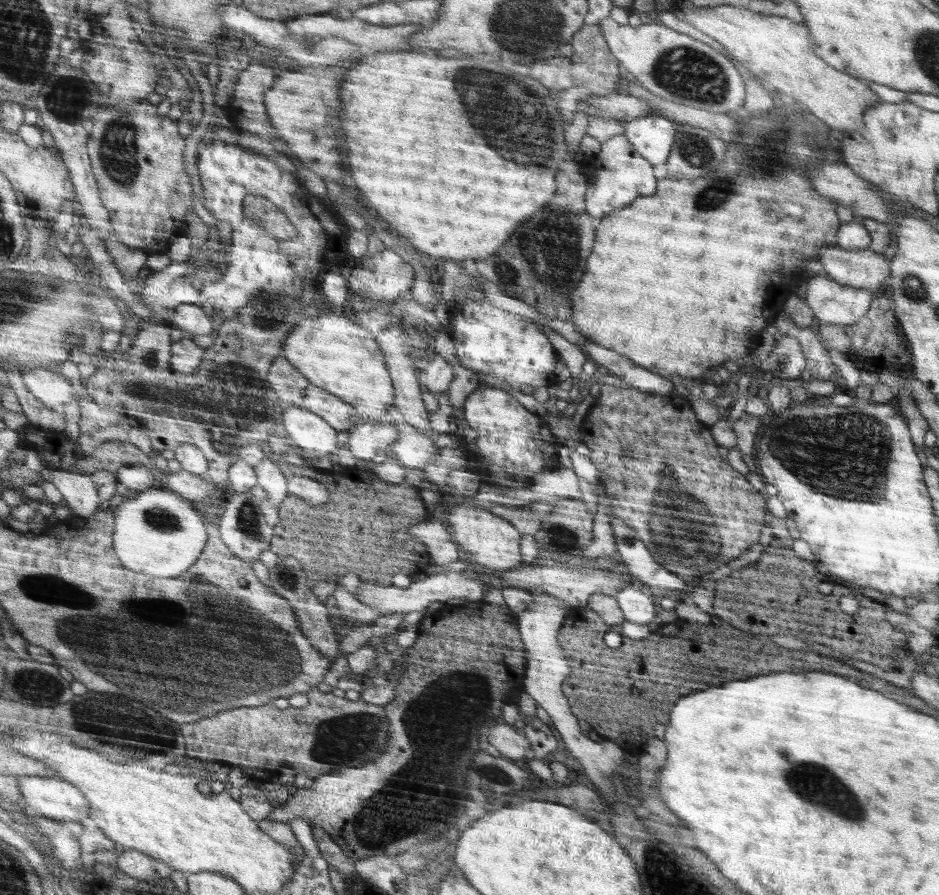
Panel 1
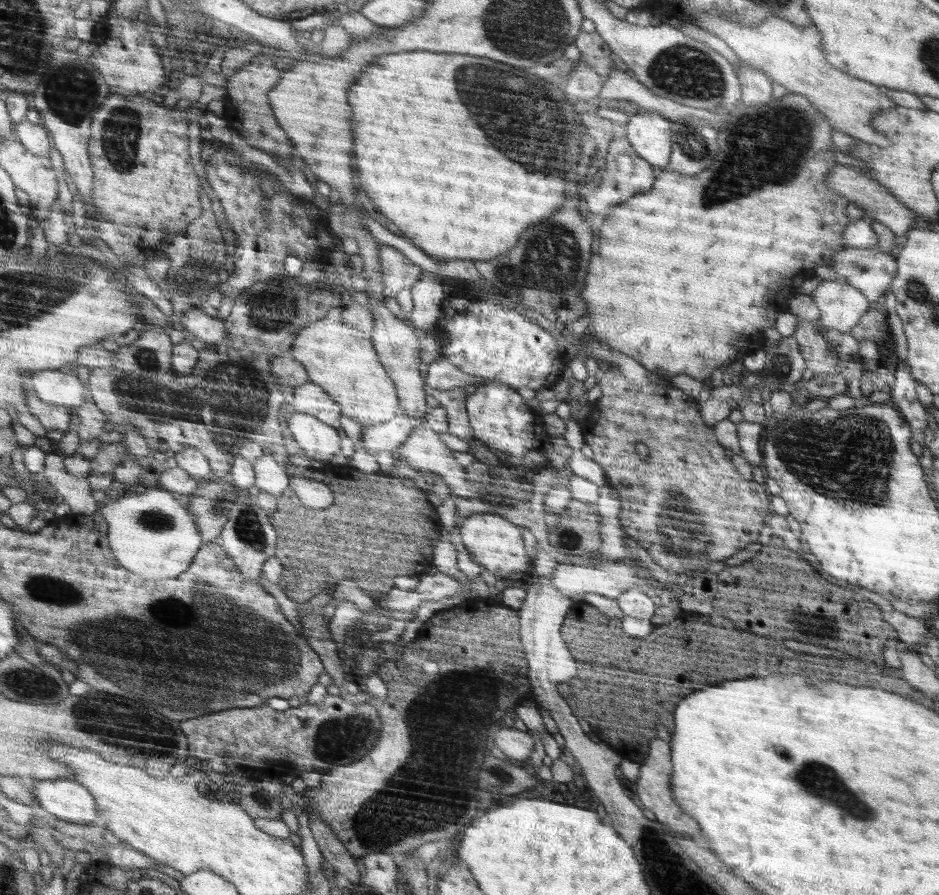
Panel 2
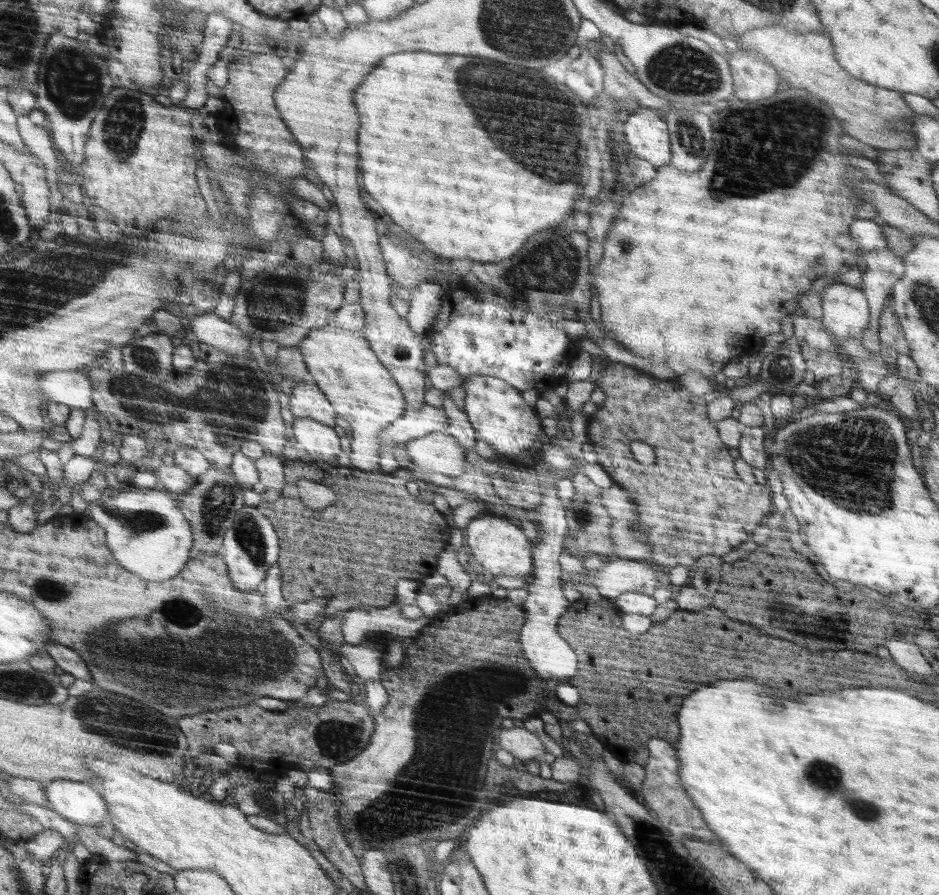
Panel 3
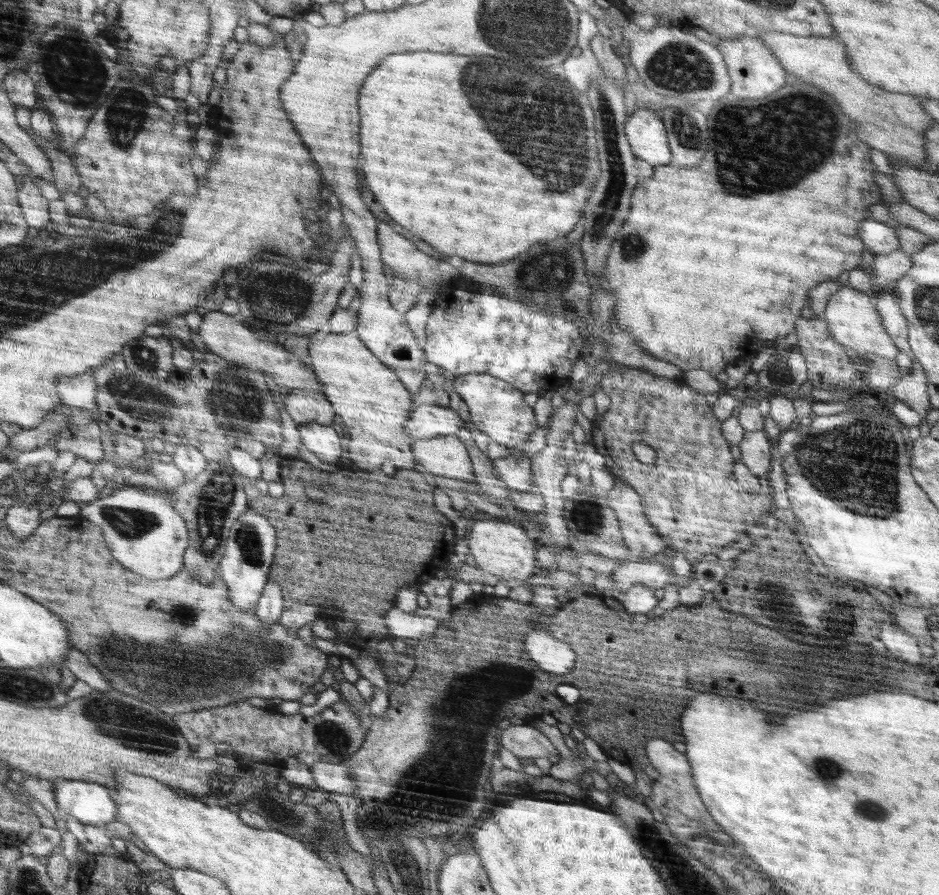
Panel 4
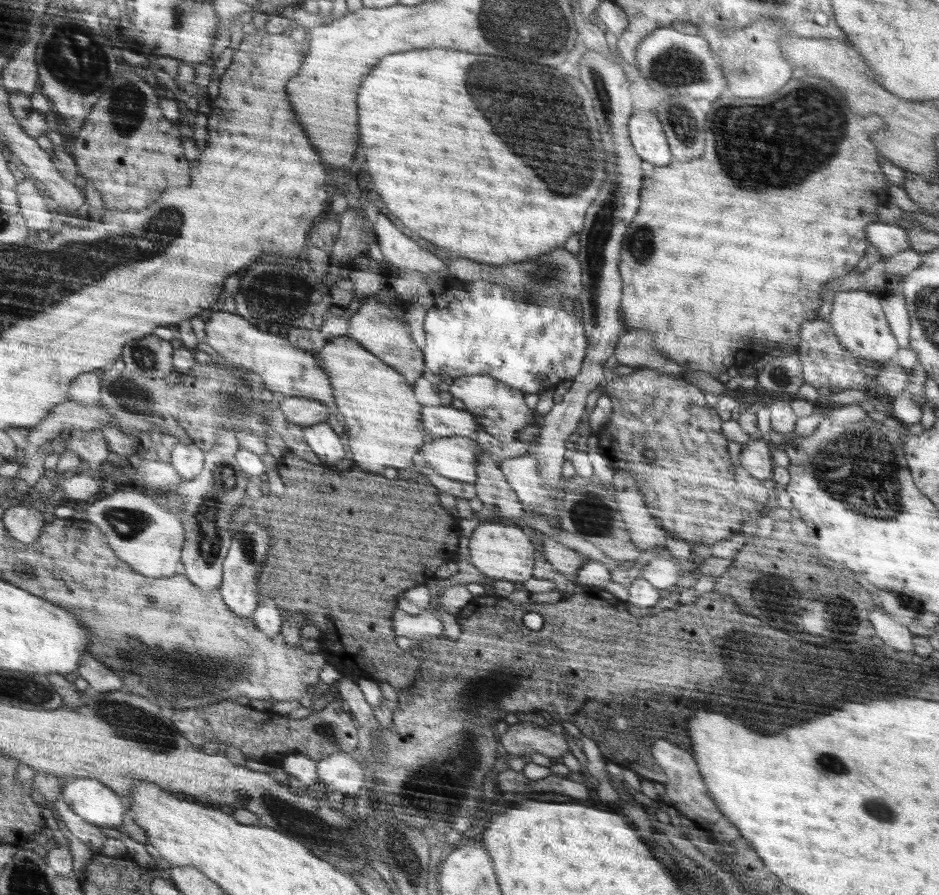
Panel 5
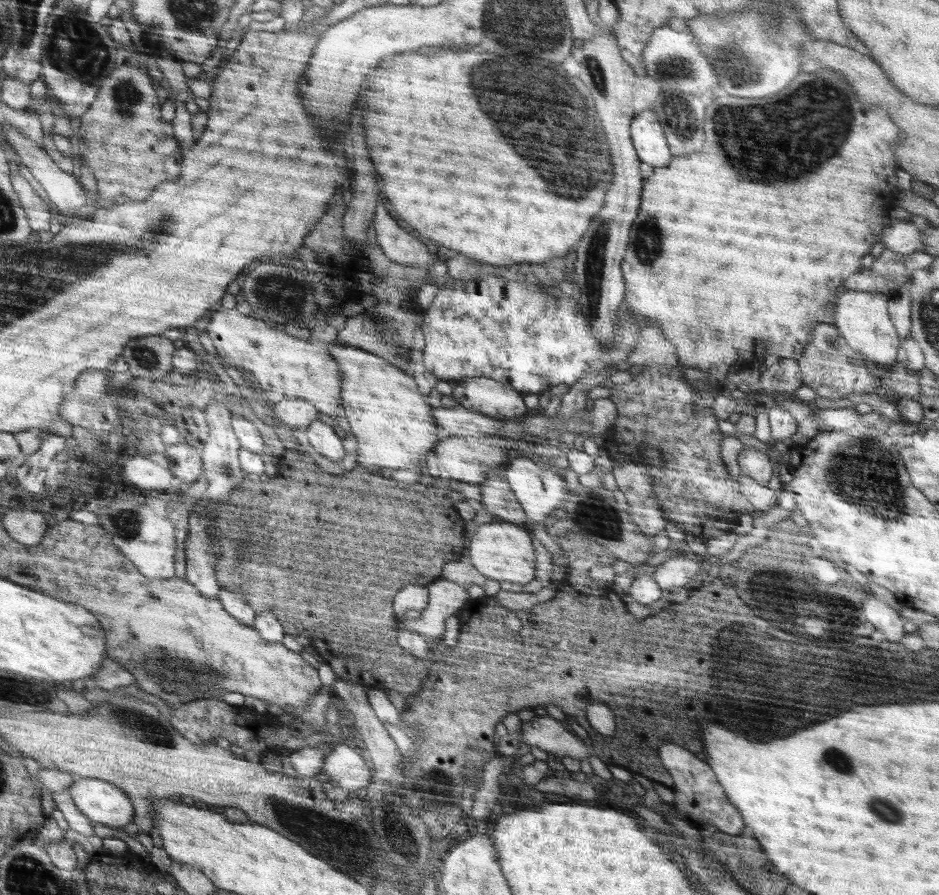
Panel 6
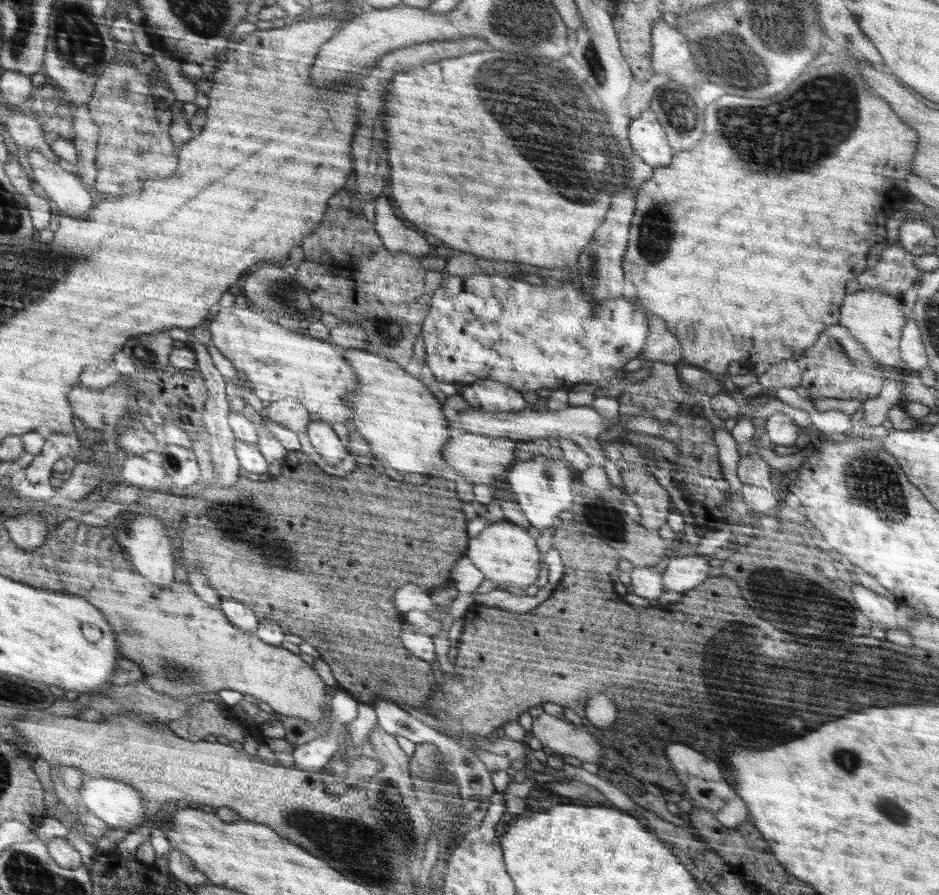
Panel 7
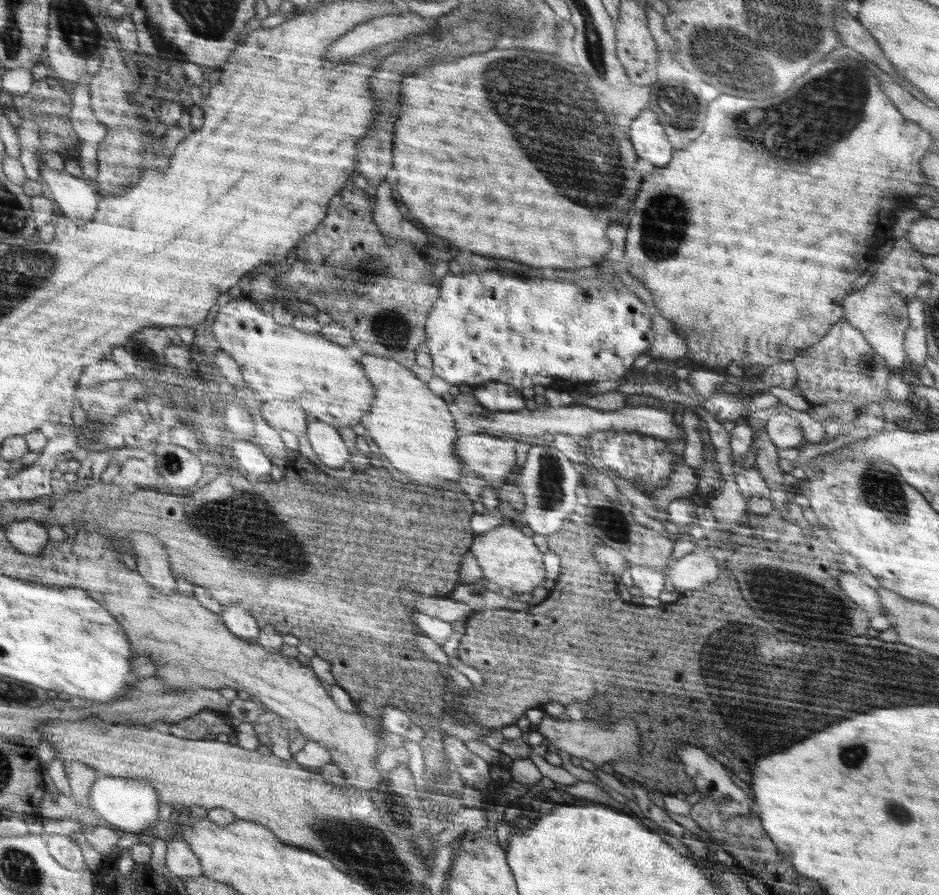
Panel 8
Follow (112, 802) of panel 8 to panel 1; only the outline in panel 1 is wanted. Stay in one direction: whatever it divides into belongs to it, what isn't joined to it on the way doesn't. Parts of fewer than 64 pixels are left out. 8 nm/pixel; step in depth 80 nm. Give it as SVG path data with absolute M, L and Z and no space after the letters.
M56 776L19 777L23 805L52 820L80 821L89 814L89 802L68 780Z

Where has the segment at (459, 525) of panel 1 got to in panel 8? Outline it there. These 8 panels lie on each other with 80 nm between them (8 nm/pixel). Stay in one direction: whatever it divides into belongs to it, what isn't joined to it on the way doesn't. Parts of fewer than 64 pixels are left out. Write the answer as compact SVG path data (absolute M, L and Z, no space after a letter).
M511 522L510 526L499 525L493 530L478 535L474 540L473 552L483 578L498 584L506 593L520 595L532 592L545 578L544 555L536 547L533 538L524 536Z

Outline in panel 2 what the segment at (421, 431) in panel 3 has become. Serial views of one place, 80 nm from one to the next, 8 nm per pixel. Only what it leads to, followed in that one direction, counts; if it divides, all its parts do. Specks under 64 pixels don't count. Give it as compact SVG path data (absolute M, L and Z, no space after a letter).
M428 411L425 413L425 418L402 416L386 424L370 425L370 428L362 430L360 442L370 454L376 454L380 450L394 450L408 438L415 428L427 426L427 414Z

